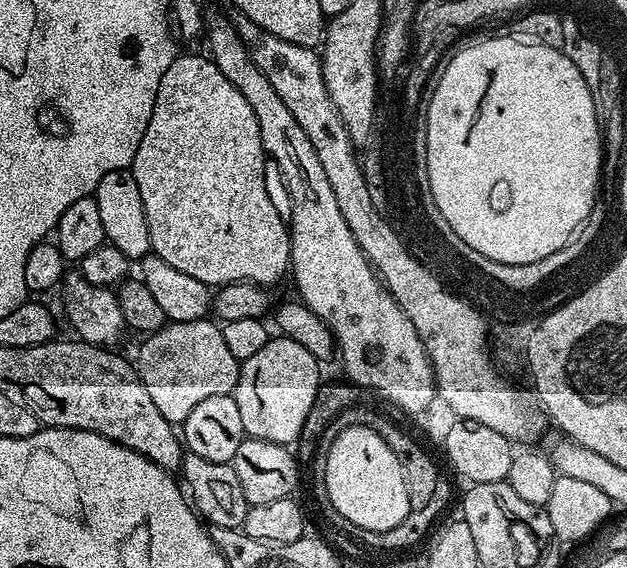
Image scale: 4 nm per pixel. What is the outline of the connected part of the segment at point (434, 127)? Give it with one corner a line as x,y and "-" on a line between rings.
505,36
488,38
482,42
476,42
470,46
463,47
458,51
451,62
446,65
443,76
439,76
437,79
437,82
434,84
434,92
427,99
427,102
426,152
429,187
431,188
431,196
435,200
439,212
443,212
443,220
447,220
447,224
451,224
455,236
459,236
459,240
463,240
463,244
471,244
471,248
475,248
475,252
479,252
482,258
501,262
503,265
531,264
532,261
542,260
545,256
549,256
553,252
559,252
561,248
568,245
574,235
578,233
582,223
594,213
595,207
593,207
593,201
597,198
597,177
601,174
601,168
603,169
601,127
597,124
595,104
593,103
587,82
583,76
579,74
579,69
575,68
575,64
573,64
564,54
553,54
553,50
537,50
537,46
517,46
517,38
508,38

